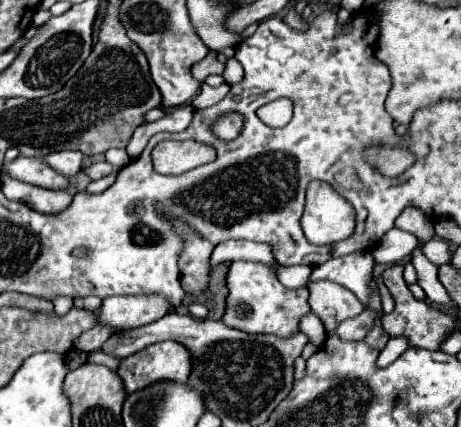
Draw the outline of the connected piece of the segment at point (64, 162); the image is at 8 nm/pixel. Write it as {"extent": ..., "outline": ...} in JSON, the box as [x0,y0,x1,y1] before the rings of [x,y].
{"extent":[43,150,83,176],"outline":[[[59,150],[59,152],[51,152],[47,156],[43,156],[43,160],[59,174],[63,176],[75,176],[81,168],[81,160],[83,154],[77,150]]]}

